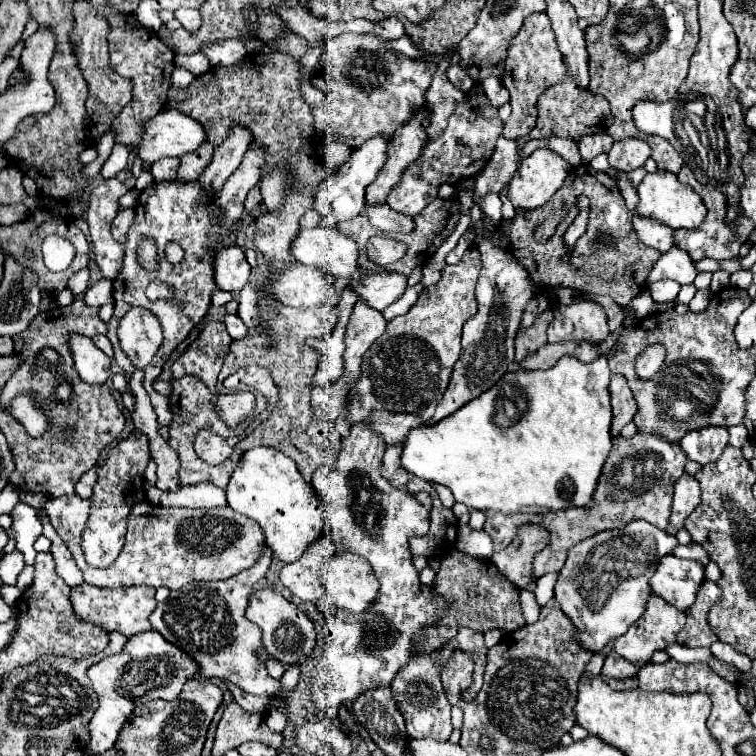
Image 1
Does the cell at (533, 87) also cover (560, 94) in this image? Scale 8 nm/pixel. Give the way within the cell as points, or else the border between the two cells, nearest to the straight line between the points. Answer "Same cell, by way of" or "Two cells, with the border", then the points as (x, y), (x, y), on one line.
Two cells, with the border (515, 141), (516, 138), (529, 134), (533, 127), (535, 127), (538, 117), (537, 103), (539, 97), (549, 87), (562, 83), (565, 75), (568, 74)

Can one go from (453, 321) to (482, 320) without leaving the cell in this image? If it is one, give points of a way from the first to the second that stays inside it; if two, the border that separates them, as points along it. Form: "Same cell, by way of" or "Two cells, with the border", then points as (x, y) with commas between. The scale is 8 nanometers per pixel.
Two cells, with the border (440, 400), (443, 398), (443, 393), (447, 390), (455, 363), (459, 360), (463, 327), (478, 311), (476, 286), (482, 265), (480, 253), (475, 245)

